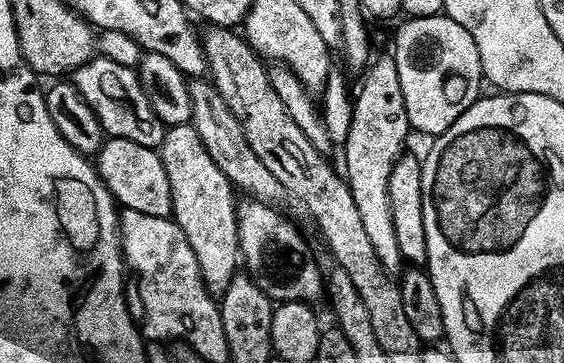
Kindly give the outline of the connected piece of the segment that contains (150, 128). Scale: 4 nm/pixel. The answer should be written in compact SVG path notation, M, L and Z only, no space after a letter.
M95 55L71 74L71 83L81 92L83 99L95 111L101 128L109 137L131 139L148 149L157 149L165 138L166 126L155 115L151 103L141 86L141 78L134 67L123 67L115 59Z

